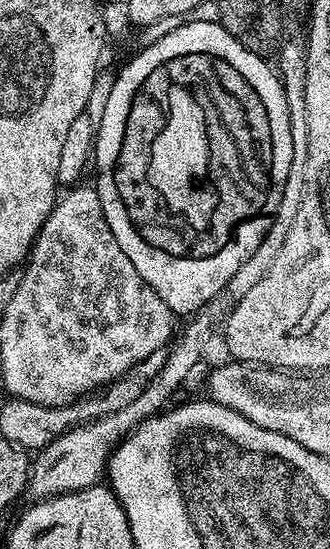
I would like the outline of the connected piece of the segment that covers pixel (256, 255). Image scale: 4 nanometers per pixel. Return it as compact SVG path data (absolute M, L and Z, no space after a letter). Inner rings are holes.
M284 40L278 54L277 72L283 83L285 91L285 103L289 107L289 131L293 135L293 159L289 167L289 175L285 179L285 191L281 191L281 203L277 203L275 218L271 221L269 231L265 239L261 239L261 247L241 263L237 275L229 279L227 286L220 291L214 301L206 305L206 311L200 311L190 318L191 321L183 329L183 334L174 338L170 346L170 353L165 362L165 367L157 376L147 384L137 395L129 407L121 407L121 411L113 411L113 415L98 417L96 421L80 423L57 439L49 442L44 449L38 450L31 461L31 476L27 479L27 489L32 493L32 498L56 497L58 493L72 493L88 489L90 485L98 485L104 480L107 472L107 462L111 454L115 452L119 442L131 432L135 426L156 413L166 410L172 404L171 396L186 383L191 377L191 372L199 365L207 344L211 341L211 332L215 329L215 317L222 318L256 283L265 279L265 271L273 267L273 259L281 247L285 247L285 239L297 220L297 210L301 207L301 195L305 191L305 167L307 166L307 144L309 143L309 127L305 123L305 71L307 70L307 51L302 40ZM211 312L211 313L207 313ZM175 345L175 346L174 346ZM171 401L171 402L170 402Z

